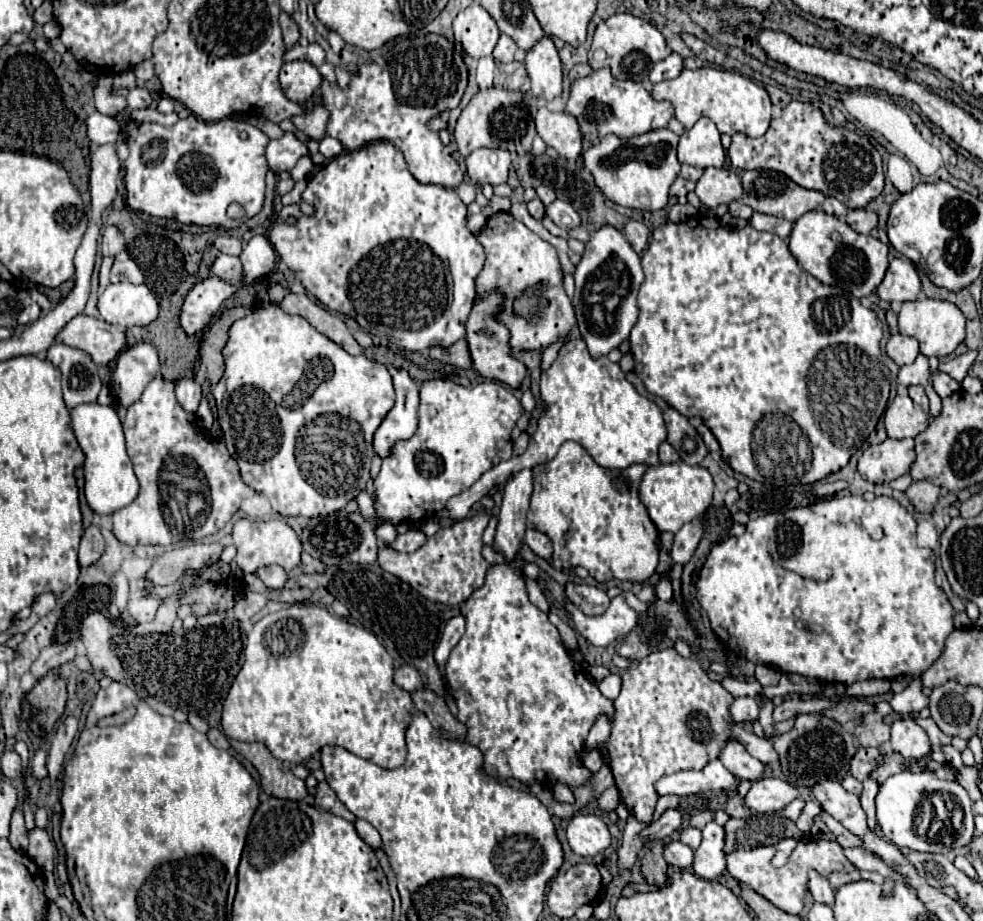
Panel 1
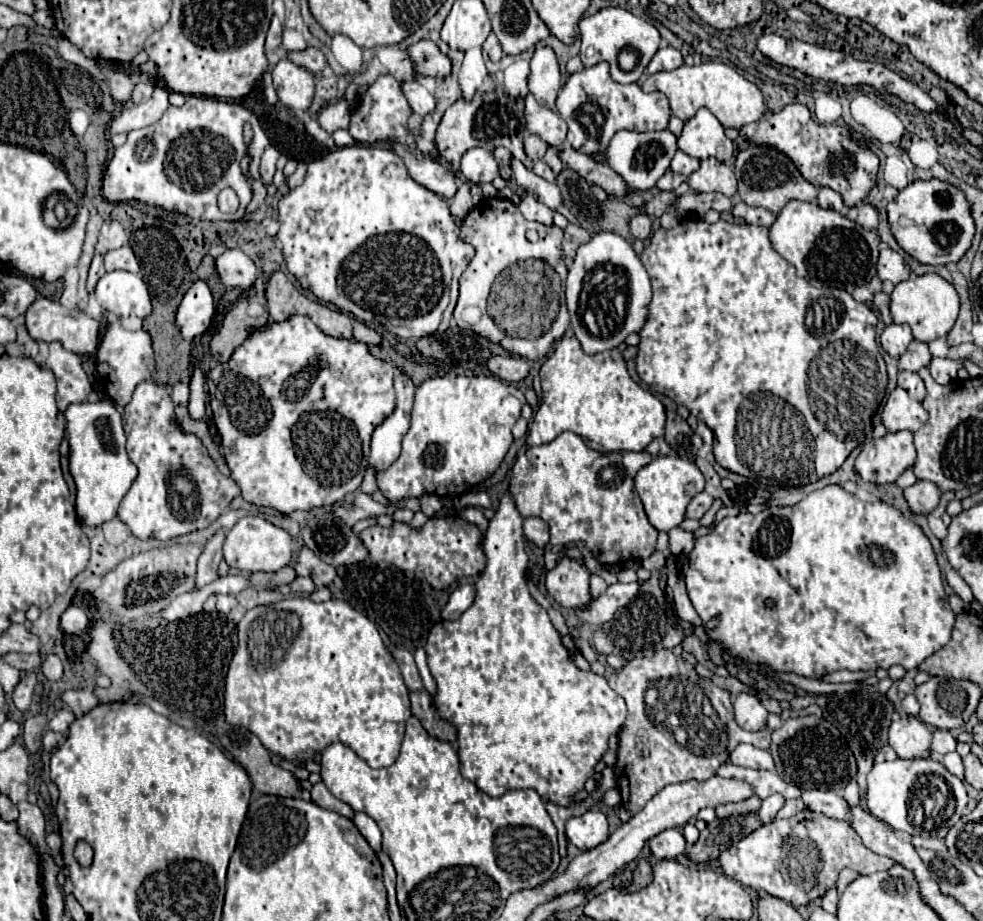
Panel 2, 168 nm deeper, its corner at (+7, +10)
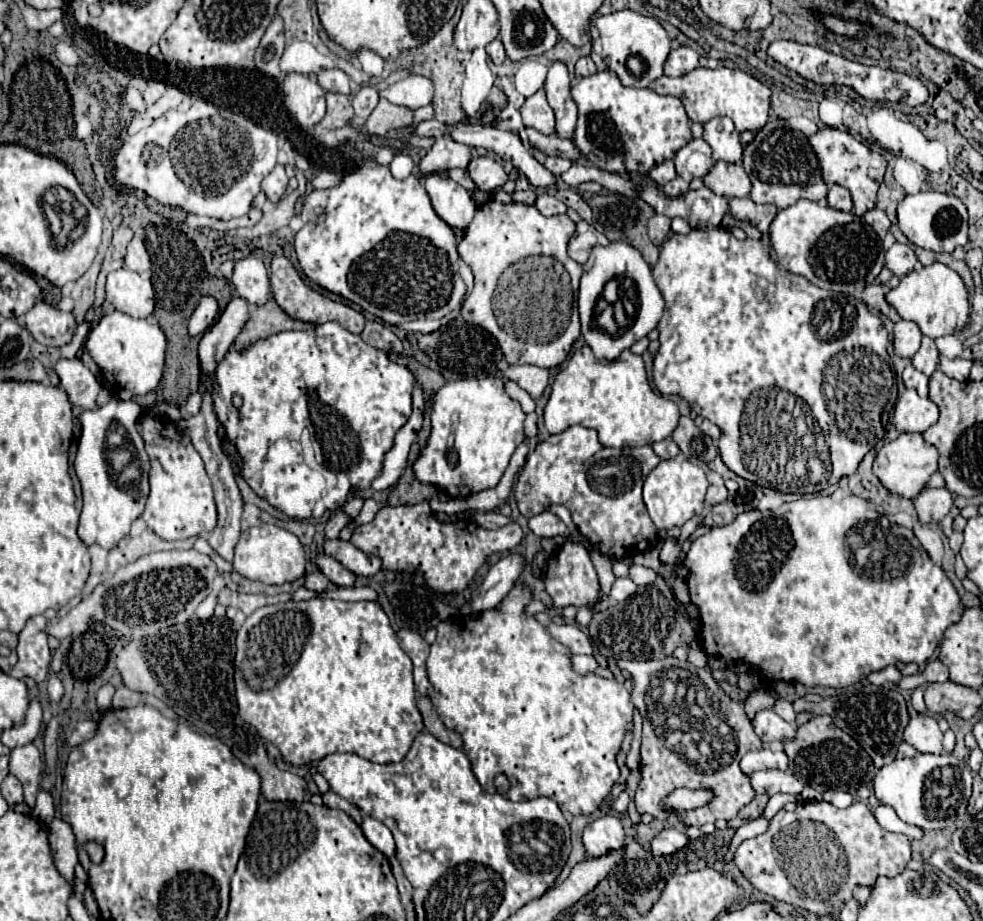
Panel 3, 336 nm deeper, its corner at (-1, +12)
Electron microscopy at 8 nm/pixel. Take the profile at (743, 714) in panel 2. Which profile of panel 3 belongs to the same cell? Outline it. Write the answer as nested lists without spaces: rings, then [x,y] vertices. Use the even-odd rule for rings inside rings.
[[[772,708],[756,712],[752,726],[764,744],[770,744],[774,740],[782,742],[782,738],[794,738],[794,730],[796,730],[796,726],[784,722]]]

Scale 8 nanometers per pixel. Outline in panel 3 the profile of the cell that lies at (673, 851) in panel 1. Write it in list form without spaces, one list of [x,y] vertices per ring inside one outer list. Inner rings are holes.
[[[664,828],[654,840],[652,840],[652,854],[656,856],[666,856],[666,854],[674,854],[680,848],[684,848],[688,844],[688,836],[682,830],[676,828]]]

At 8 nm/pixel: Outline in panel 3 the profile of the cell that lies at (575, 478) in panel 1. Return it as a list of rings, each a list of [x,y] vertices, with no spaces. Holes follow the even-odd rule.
[[[570,426],[562,434],[538,442],[528,454],[514,486],[514,498],[524,518],[532,518],[552,504],[566,506],[578,532],[596,550],[610,558],[628,558],[658,542],[658,530],[642,502],[642,482],[638,450],[606,448],[598,442],[594,430]]]

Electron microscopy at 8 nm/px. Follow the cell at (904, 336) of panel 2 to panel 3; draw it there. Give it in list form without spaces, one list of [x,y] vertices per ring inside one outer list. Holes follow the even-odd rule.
[[[900,320],[894,324],[894,354],[902,356],[902,358],[912,358],[918,348],[920,348],[920,340],[922,340],[922,332],[918,328],[916,322],[906,322]]]

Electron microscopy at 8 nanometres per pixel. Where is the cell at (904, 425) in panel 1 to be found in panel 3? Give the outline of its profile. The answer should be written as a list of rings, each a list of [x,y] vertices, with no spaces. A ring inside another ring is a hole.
[[[906,390],[894,406],[892,422],[898,432],[924,432],[938,422],[938,406],[930,398],[920,398],[914,390]]]

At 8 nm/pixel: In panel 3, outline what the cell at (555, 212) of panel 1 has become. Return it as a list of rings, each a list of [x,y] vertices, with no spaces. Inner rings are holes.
[[[426,120],[426,122],[422,122],[418,128],[416,128],[416,132],[414,134],[418,134],[418,136],[434,136],[434,138],[438,138],[438,136],[442,136],[442,134],[450,134],[456,142],[462,142],[462,144],[468,144],[468,146],[474,146],[474,148],[486,148],[486,150],[492,150],[492,152],[496,152],[498,156],[502,156],[504,160],[508,160],[508,162],[512,162],[526,178],[528,178],[528,182],[534,186],[534,188],[552,188],[552,186],[556,186],[556,176],[550,172],[550,170],[546,170],[532,154],[530,154],[530,150],[526,150],[524,148],[524,144],[520,142],[520,138],[516,136],[516,134],[512,134],[512,132],[506,132],[506,130],[500,130],[500,128],[482,128],[482,126],[470,126],[470,124],[466,124],[466,122],[460,122],[460,124],[454,124],[454,126],[446,126],[446,124],[438,124],[436,120]]]

